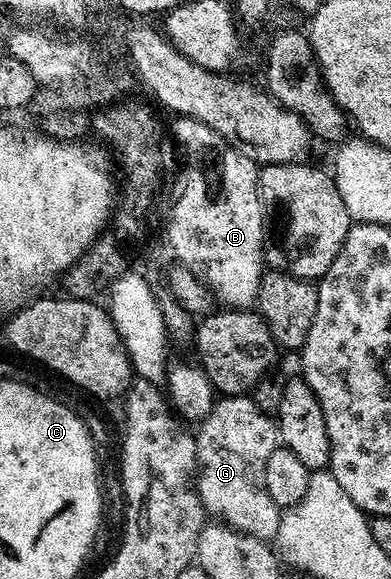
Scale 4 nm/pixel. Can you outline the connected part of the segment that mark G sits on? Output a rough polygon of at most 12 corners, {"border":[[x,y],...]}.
{"border":[[224,396],[195,431],[209,515],[242,534],[278,508],[264,469],[278,426]]}

